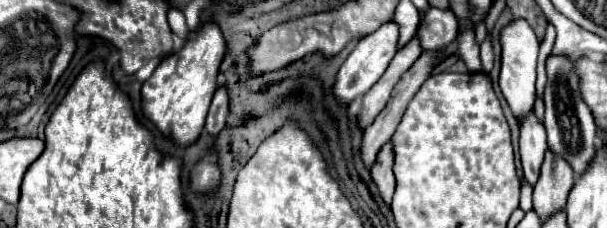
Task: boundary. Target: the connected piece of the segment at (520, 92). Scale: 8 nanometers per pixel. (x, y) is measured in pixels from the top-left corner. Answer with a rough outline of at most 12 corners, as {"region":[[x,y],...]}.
{"region":[[525,20],[501,28],[499,88],[519,120],[535,102],[539,40]]}

